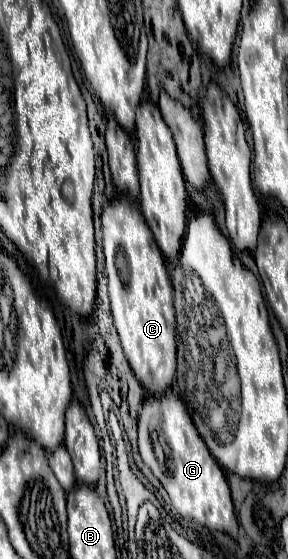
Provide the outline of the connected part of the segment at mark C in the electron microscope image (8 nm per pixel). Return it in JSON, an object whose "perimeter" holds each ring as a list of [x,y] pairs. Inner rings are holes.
{"perimeter":[[[122,198],[116,206],[112,204],[104,206],[102,234],[104,234],[104,260],[106,260],[112,318],[122,342],[122,350],[142,388],[154,396],[164,394],[176,378],[176,320],[174,320],[172,284],[164,266],[164,258],[154,242],[150,228],[142,220],[140,210],[136,210],[136,206],[128,198]]]}

